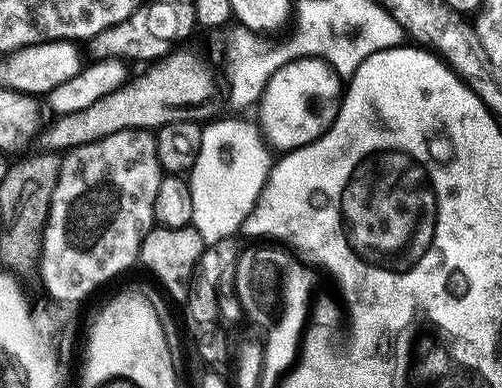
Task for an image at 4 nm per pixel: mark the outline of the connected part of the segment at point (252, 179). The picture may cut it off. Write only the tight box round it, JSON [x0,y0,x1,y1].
[188,120,272,245]

